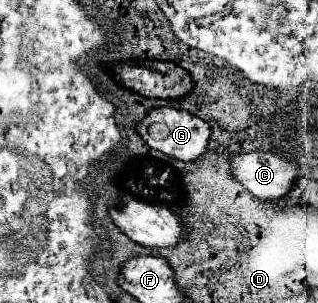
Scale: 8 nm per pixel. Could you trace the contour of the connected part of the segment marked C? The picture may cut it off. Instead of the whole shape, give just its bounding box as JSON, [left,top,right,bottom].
[230,151,298,199]

